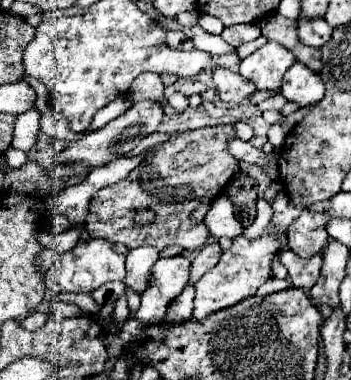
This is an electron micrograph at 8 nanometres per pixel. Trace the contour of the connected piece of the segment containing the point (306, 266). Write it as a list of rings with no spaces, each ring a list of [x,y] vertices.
[[[283,250],[279,254],[279,260],[289,270],[289,280],[295,288],[311,290],[315,286],[321,272],[321,254],[315,254],[313,258],[305,260],[293,254],[291,250]]]

